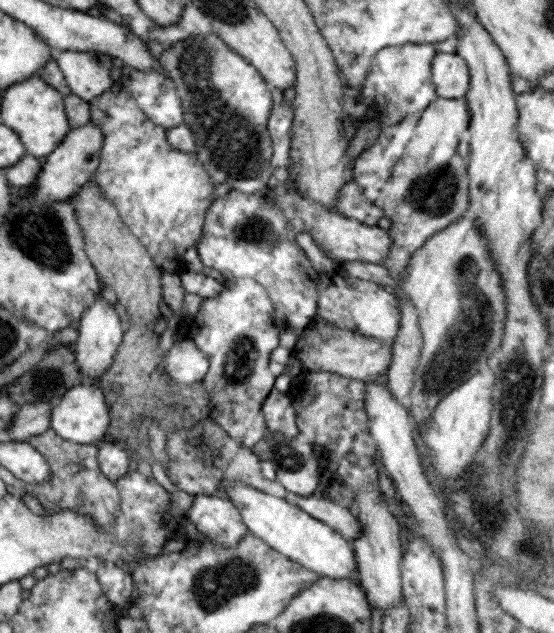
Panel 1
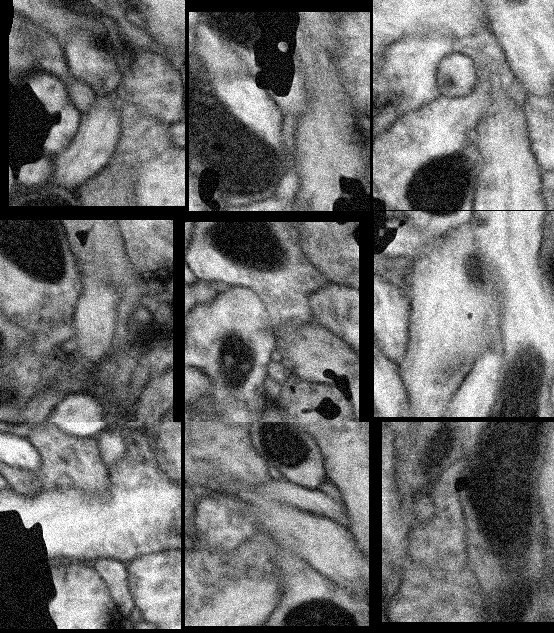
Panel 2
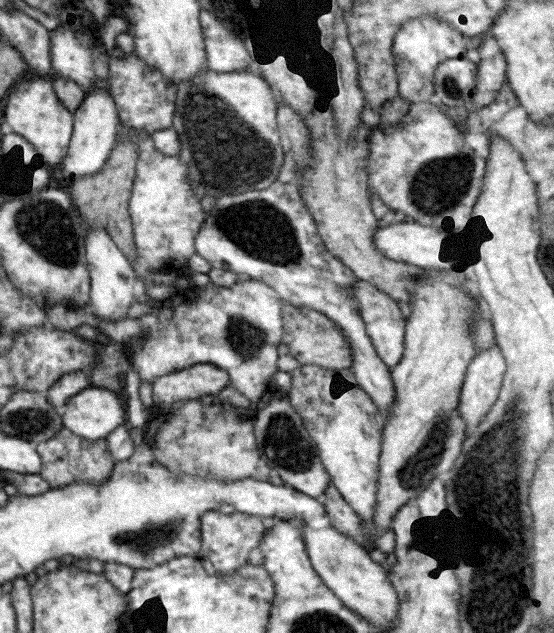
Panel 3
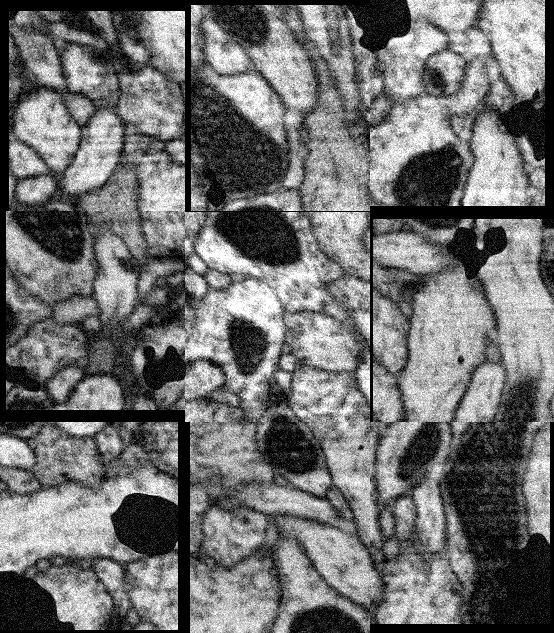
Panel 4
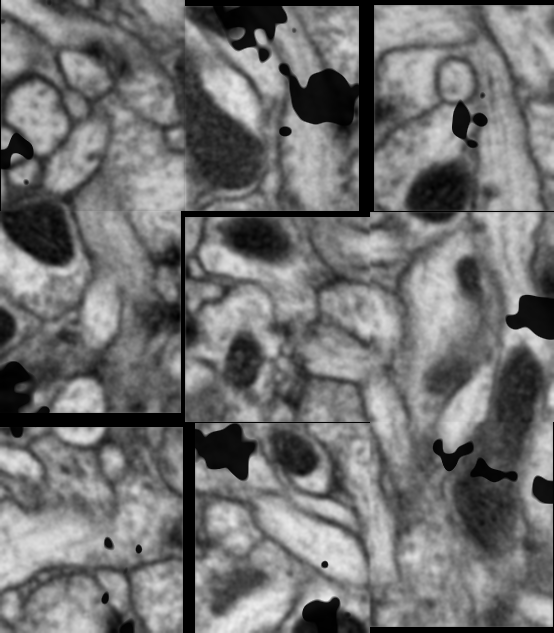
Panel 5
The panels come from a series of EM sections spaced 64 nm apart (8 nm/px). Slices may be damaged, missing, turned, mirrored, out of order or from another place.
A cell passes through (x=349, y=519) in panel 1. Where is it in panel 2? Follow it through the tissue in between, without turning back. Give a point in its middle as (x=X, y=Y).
(x=315, y=501)

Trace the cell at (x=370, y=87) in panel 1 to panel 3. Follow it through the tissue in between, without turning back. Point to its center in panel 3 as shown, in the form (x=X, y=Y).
(x=424, y=43)

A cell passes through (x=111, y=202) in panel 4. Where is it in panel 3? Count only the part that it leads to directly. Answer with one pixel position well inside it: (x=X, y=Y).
(x=102, y=199)

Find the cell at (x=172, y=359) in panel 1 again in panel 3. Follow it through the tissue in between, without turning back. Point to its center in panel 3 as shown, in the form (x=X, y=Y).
(x=201, y=380)

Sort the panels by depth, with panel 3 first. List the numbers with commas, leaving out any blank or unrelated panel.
3, 4, 2, 5, 1

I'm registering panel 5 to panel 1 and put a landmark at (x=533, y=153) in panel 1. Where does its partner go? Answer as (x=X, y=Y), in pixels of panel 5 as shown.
(x=537, y=158)

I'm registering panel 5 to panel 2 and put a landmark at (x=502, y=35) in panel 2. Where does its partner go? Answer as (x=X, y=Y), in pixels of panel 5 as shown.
(x=503, y=42)

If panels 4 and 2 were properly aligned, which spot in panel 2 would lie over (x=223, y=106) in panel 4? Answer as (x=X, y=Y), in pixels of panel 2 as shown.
(x=221, y=113)

